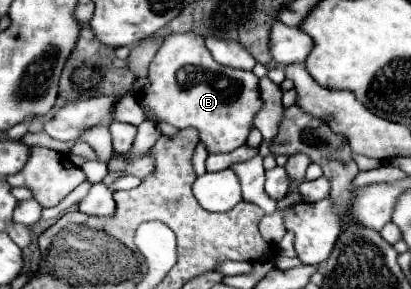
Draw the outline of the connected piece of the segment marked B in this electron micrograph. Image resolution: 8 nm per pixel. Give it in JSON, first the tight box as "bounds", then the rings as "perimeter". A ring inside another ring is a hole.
{"bounds":[139,33,261,153],"perimeter":[[[171,33],[149,65],[149,87],[141,93],[139,105],[143,111],[151,111],[157,121],[165,121],[177,129],[199,129],[209,153],[229,153],[247,143],[253,117],[261,109],[257,83],[259,79],[253,71],[215,63],[201,35]]]}

